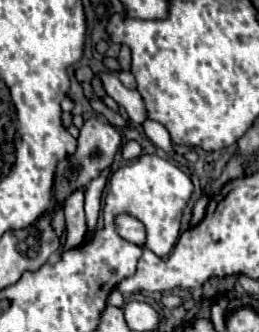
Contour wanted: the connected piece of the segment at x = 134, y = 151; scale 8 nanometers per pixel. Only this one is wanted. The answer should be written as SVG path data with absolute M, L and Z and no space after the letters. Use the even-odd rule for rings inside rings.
M128 140L128 142L124 142L122 144L122 148L120 148L120 154L122 154L122 158L126 158L126 160L136 160L138 156L140 156L140 144L138 142L134 142L134 140Z

